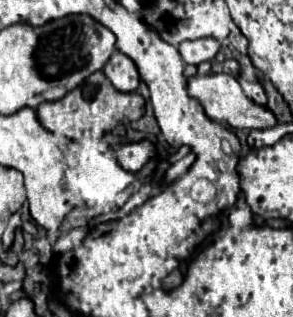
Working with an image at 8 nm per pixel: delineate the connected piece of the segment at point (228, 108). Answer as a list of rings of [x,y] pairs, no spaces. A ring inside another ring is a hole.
[[[235,74],[191,76],[191,78],[187,78],[187,94],[203,106],[207,118],[217,120],[217,122],[225,122],[231,128],[247,128],[247,130],[253,130],[253,128],[269,128],[269,126],[275,126],[277,124],[275,116],[267,108],[257,106],[255,102],[251,102],[243,94],[243,90],[241,90]]]

